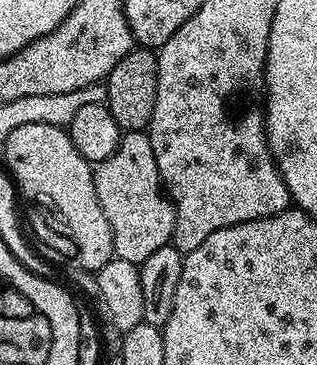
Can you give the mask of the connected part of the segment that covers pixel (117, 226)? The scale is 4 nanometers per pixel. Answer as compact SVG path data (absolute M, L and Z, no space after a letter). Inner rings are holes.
M148 131L124 133L115 154L94 167L93 181L99 206L103 206L103 214L111 226L116 259L140 266L155 250L172 241L175 210L172 199L163 194L163 181Z

